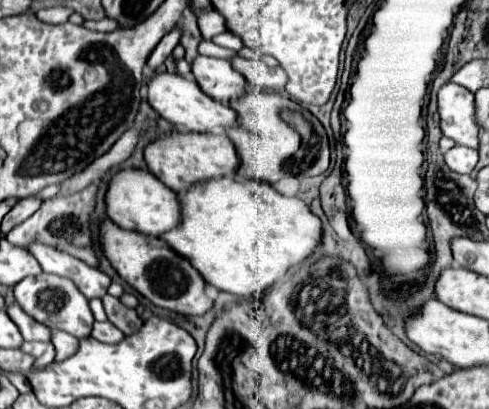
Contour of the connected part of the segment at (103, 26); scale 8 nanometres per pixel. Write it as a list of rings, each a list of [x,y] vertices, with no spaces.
[[[103,18],[103,20],[99,20],[99,22],[93,22],[93,20],[85,22],[85,28],[89,28],[89,30],[99,30],[99,32],[111,32],[111,30],[117,30],[119,24],[115,24],[115,20],[111,20],[111,18]]]

